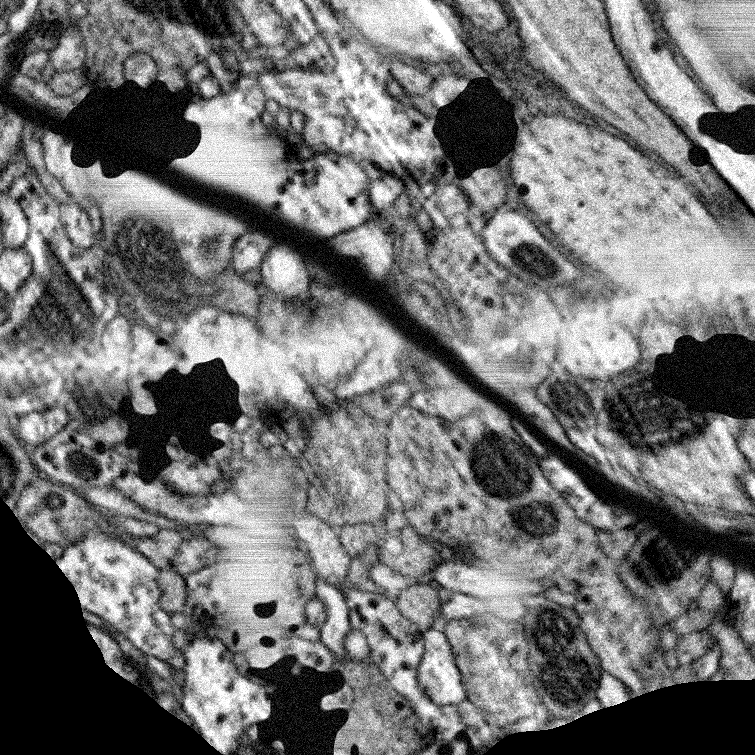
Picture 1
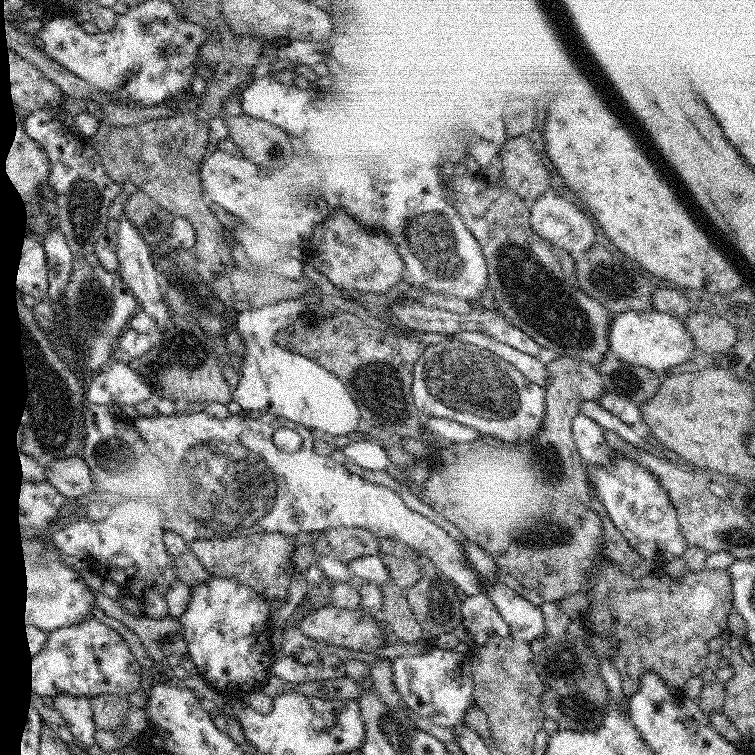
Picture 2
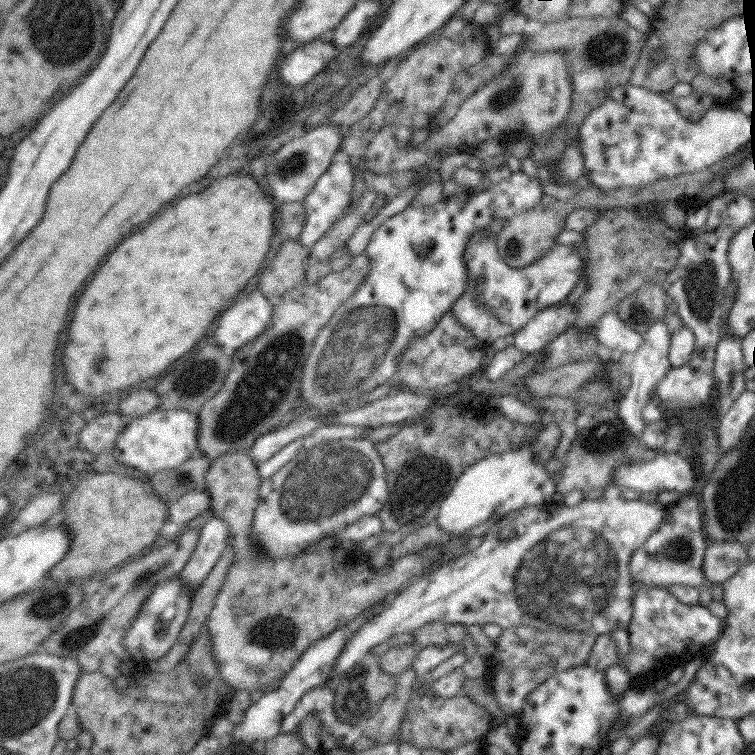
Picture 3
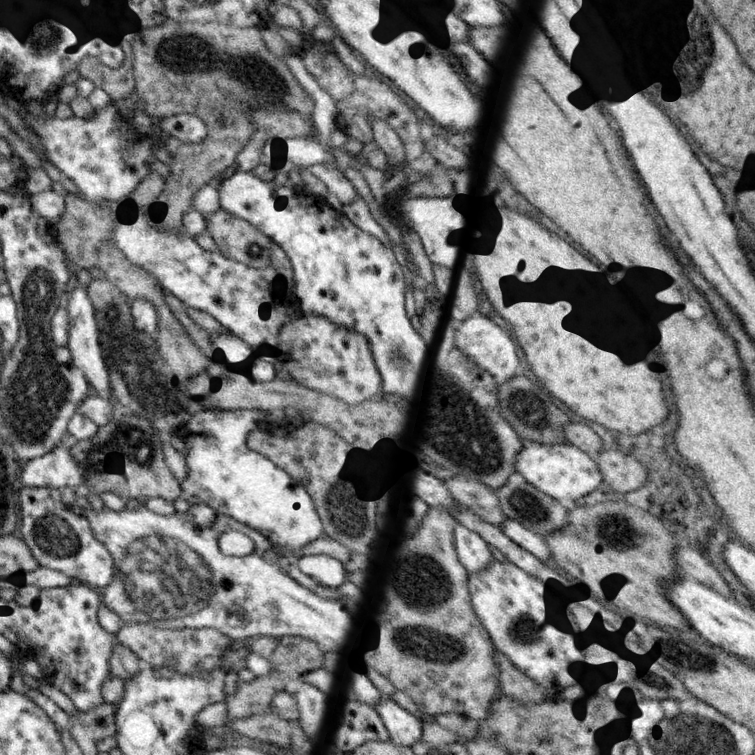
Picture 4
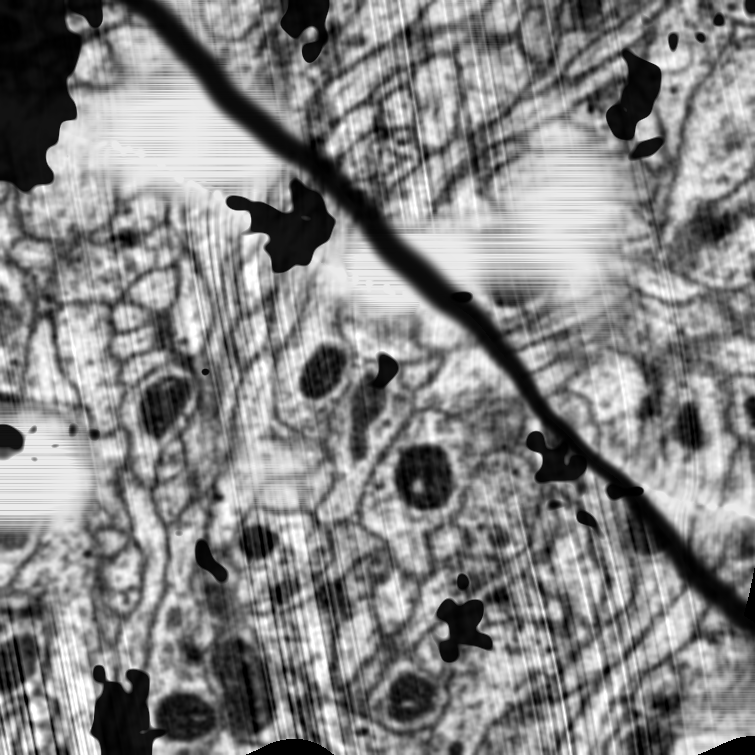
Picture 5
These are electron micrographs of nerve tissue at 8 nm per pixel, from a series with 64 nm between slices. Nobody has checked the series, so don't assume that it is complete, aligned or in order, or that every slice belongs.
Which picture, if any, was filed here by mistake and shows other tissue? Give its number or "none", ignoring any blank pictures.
5

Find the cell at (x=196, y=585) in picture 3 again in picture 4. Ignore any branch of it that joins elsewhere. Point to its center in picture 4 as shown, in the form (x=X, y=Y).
(x=472, y=551)

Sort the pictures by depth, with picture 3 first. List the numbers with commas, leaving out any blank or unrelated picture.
3, 2, 4, 1

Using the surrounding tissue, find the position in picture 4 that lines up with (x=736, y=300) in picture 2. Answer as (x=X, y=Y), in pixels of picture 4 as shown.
(x=639, y=439)

